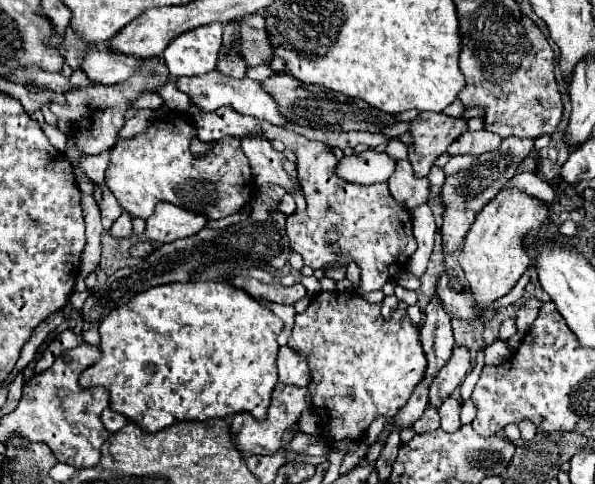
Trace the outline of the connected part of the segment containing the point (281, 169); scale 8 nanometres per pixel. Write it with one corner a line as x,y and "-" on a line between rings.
249,134
241,140
241,148
249,158
257,184
279,184
287,188
287,192
299,184
295,164
277,152
263,134

